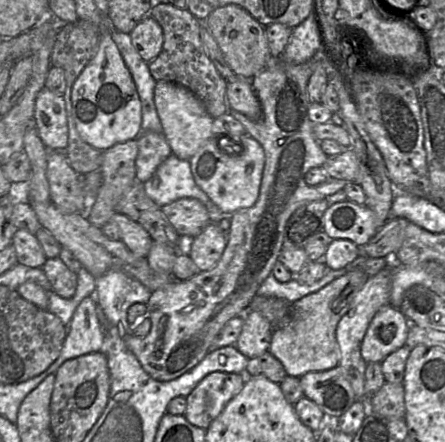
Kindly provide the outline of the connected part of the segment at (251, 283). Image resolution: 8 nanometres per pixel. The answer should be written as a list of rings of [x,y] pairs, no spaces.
[[[273,59],[270,61],[270,63],[259,73],[257,73],[253,78],[250,79],[251,85],[256,93],[256,96],[261,104],[263,116],[260,120],[251,120],[247,116],[243,115],[242,113],[232,110],[228,108],[228,113],[234,117],[237,121],[239,121],[242,126],[246,129],[247,133],[252,136],[255,140],[257,140],[265,153],[265,164],[264,164],[264,170],[259,190],[259,196],[256,201],[256,203],[248,208],[248,209],[240,209],[236,212],[234,212],[232,215],[229,216],[229,232],[228,232],[228,242],[226,245],[226,248],[223,252],[223,255],[221,256],[220,260],[216,264],[214,268],[212,268],[209,271],[200,271],[197,275],[195,275],[193,278],[190,278],[188,280],[174,280],[167,286],[155,290],[151,293],[151,296],[149,298],[147,306],[147,312],[148,317],[151,321],[151,329],[147,336],[143,338],[135,337],[132,334],[124,334],[122,336],[127,348],[136,356],[138,361],[140,362],[142,368],[144,371],[153,379],[157,381],[170,381],[173,379],[176,379],[183,375],[184,373],[188,372],[192,368],[194,368],[198,363],[200,363],[205,356],[208,354],[210,347],[214,341],[214,339],[217,337],[217,335],[220,333],[222,328],[225,326],[225,324],[232,318],[240,315],[244,315],[245,311],[248,310],[248,306],[250,305],[253,298],[256,296],[257,291],[260,287],[260,285],[263,283],[263,281],[272,273],[274,265],[279,262],[278,257],[280,254],[280,251],[282,249],[283,244],[283,236],[284,236],[284,228],[285,225],[290,218],[290,216],[293,214],[293,212],[300,207],[301,205],[310,202],[310,201],[316,201],[316,200],[322,200],[328,197],[329,195],[332,195],[344,188],[346,183],[348,181],[345,181],[343,179],[336,179],[336,178],[329,178],[324,183],[321,183],[316,186],[310,186],[305,182],[305,174],[314,167],[321,167],[326,160],[328,159],[328,156],[323,152],[323,150],[320,147],[319,141],[316,139],[314,132],[313,132],[313,123],[309,116],[308,116],[308,107],[310,104],[308,91],[307,91],[307,85],[309,78],[312,74],[313,68],[311,64],[311,59],[305,63],[302,64],[288,64],[285,63],[282,60],[279,59]]]

